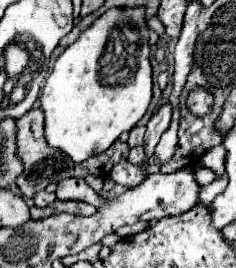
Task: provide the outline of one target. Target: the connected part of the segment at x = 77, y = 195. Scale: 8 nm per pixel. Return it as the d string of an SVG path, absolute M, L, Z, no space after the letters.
M76 178L60 180L58 190L56 190L56 198L58 200L82 200L82 202L88 202L96 208L108 204L108 200L102 198L100 194L96 194L84 180L76 180Z

